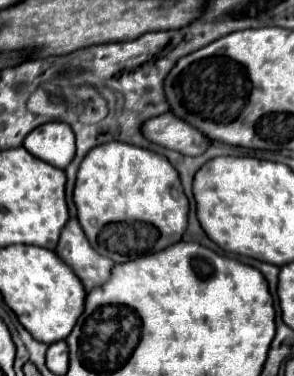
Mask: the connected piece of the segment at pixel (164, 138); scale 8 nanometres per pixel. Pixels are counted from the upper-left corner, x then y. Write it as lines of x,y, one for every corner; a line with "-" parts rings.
172,111
146,121
142,131
146,139
150,139
152,143
158,143
162,147
168,147
182,155
192,155
192,157
202,155
212,143
210,137
200,133
192,125
186,125
186,121
176,117

